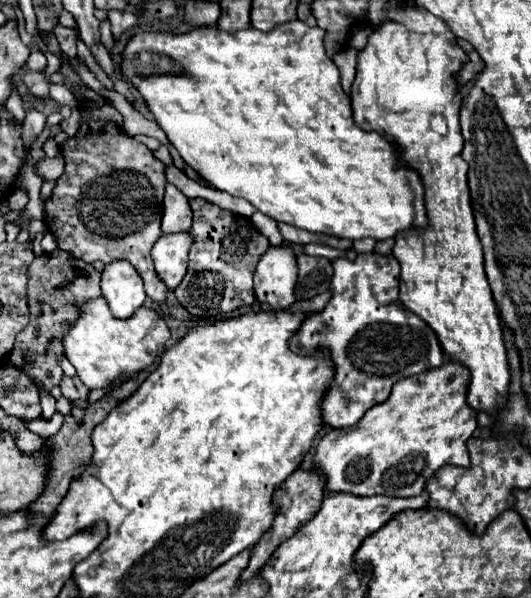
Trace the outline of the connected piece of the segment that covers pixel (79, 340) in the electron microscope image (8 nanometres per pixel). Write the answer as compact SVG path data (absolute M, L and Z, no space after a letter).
M103 296L77 304L77 308L79 318L71 326L71 330L63 336L63 348L65 356L75 366L77 376L89 390L105 388L113 382L123 380L129 374L153 366L159 356L157 348L171 338L171 332L163 316L145 306L137 308L135 316L127 320L115 318L107 308L107 300L103 300Z

